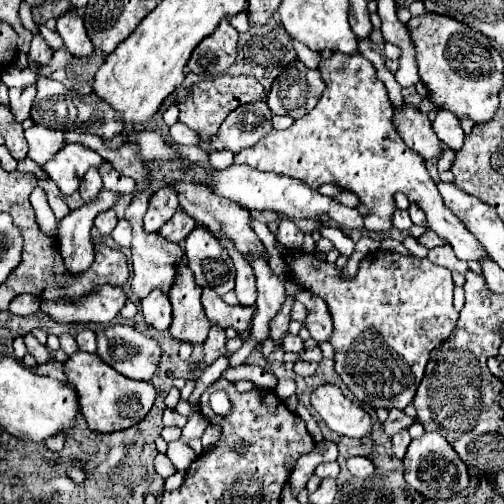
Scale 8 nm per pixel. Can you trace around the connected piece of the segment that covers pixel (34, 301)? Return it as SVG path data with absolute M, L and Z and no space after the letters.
M20 294L10 302L8 310L12 314L18 314L18 316L30 316L30 314L40 310L40 298L30 296L30 294Z

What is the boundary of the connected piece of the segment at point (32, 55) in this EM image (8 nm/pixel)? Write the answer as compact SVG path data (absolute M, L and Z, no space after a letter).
M36 34L32 38L32 46L30 46L30 52L28 52L28 58L38 62L38 64L48 64L50 58L52 58L52 48L44 42L44 38L40 34Z

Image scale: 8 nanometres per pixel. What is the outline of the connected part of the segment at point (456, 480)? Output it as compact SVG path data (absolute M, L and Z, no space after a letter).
M424 432L420 438L412 438L404 456L406 482L426 498L450 498L468 488L466 464L452 452L452 446L438 432Z

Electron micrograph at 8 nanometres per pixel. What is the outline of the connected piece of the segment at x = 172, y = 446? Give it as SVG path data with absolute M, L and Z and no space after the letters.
M180 440L170 442L166 454L168 454L168 458L172 460L172 464L176 466L178 472L186 472L186 468L188 468L188 466L192 464L192 460L196 458L196 454L194 454L186 444L182 444Z

